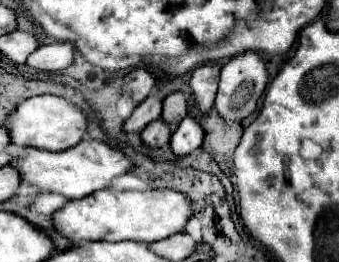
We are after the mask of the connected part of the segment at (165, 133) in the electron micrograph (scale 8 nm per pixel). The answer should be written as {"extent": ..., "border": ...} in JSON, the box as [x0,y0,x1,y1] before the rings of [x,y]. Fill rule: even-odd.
{"extent":[140,119,172,147],"border":[[[158,119],[158,121],[150,123],[150,125],[140,133],[140,139],[142,139],[142,143],[148,145],[148,147],[164,147],[164,145],[168,145],[170,135],[172,135],[170,125],[164,123],[162,119]]]}

